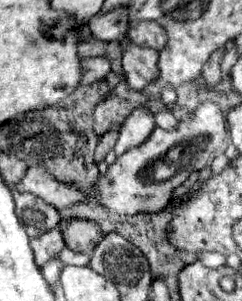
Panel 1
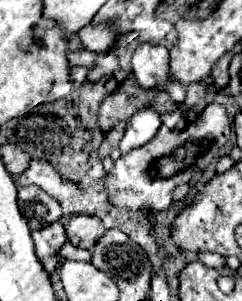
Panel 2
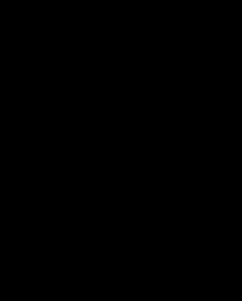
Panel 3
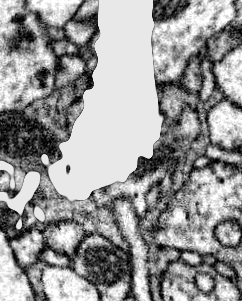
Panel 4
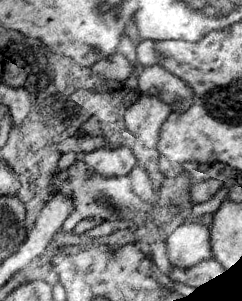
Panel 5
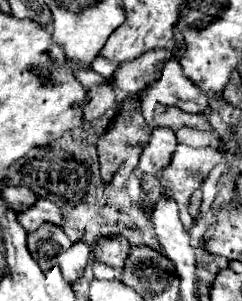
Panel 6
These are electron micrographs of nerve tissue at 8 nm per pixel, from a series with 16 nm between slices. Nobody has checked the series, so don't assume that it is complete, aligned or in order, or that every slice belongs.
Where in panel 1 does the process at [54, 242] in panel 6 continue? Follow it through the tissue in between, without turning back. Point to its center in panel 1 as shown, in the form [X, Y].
[37, 217]

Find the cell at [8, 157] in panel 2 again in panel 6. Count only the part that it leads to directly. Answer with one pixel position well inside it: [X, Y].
[22, 199]

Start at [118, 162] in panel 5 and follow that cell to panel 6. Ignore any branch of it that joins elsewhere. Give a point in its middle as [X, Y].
[159, 152]

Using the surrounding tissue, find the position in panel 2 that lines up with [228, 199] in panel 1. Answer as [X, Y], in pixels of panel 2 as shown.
[230, 200]

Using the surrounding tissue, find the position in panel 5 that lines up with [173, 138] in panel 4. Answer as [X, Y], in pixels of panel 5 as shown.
[145, 208]

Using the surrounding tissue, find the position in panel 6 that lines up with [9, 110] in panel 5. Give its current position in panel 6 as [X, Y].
[48, 223]

